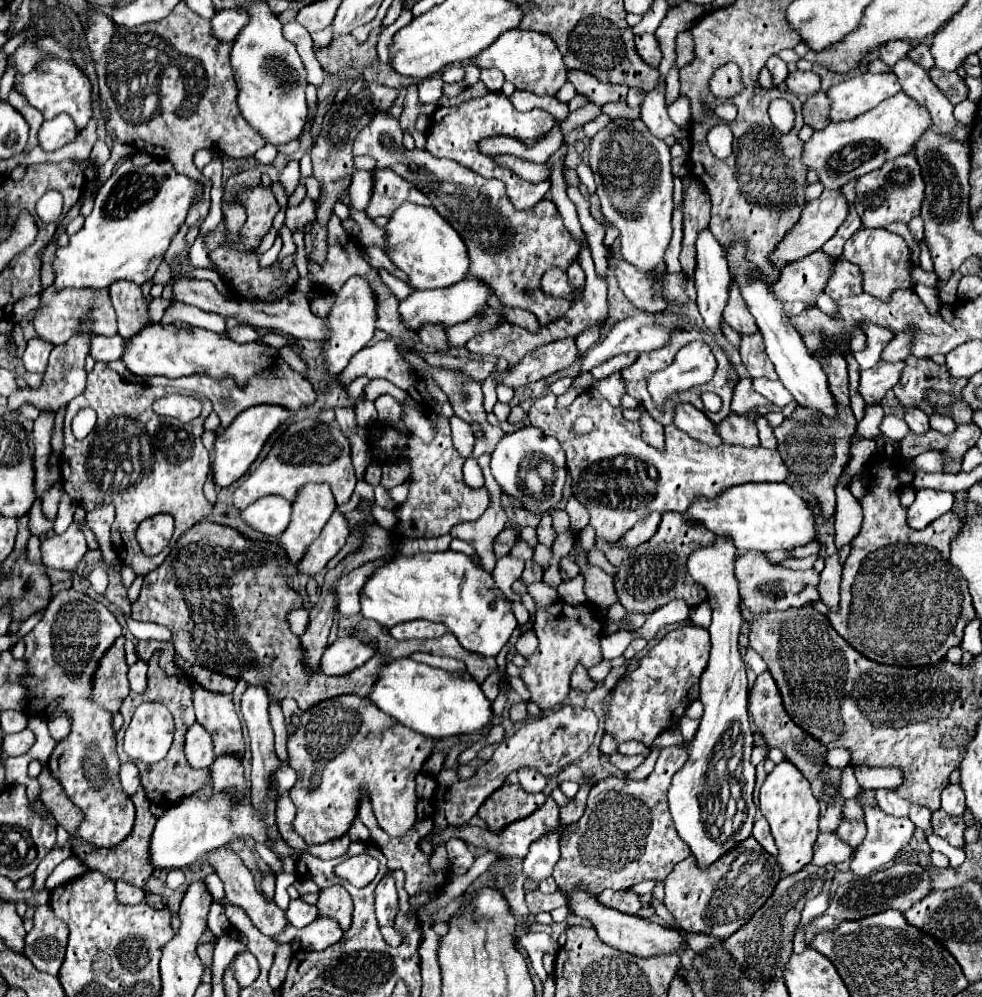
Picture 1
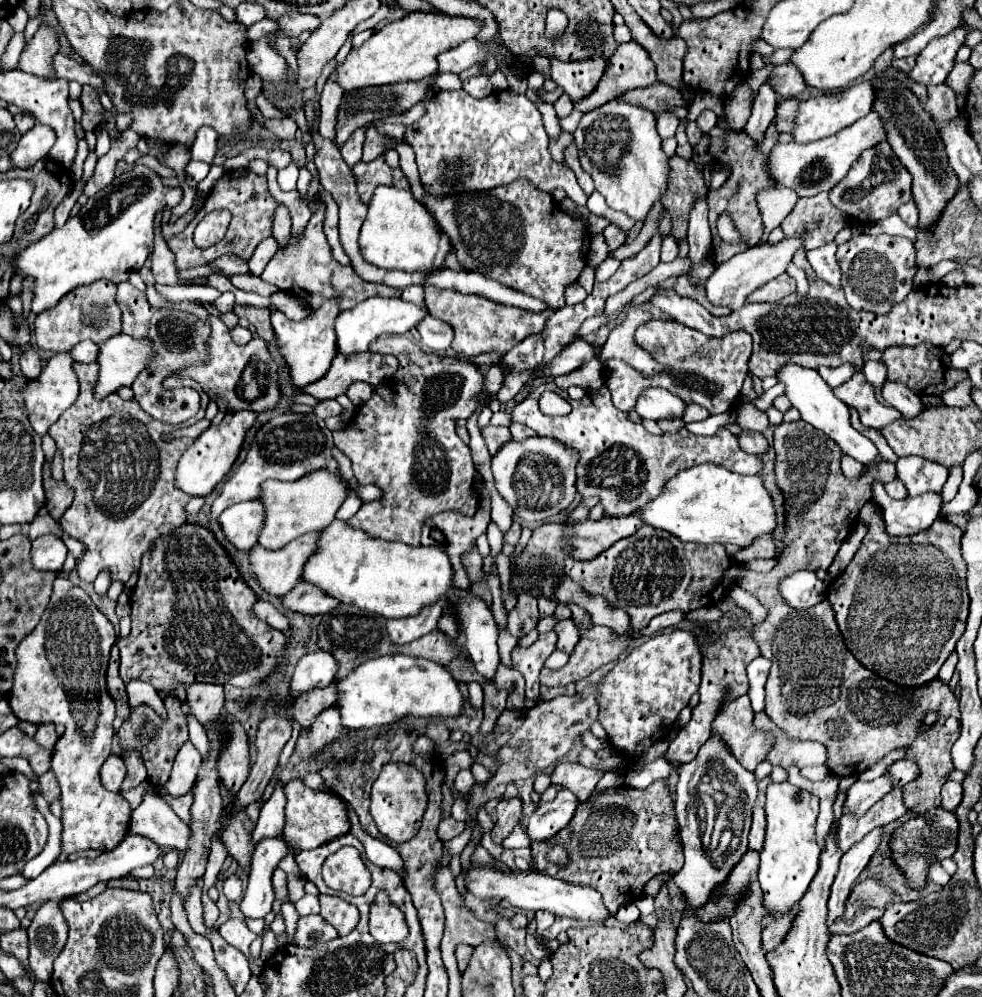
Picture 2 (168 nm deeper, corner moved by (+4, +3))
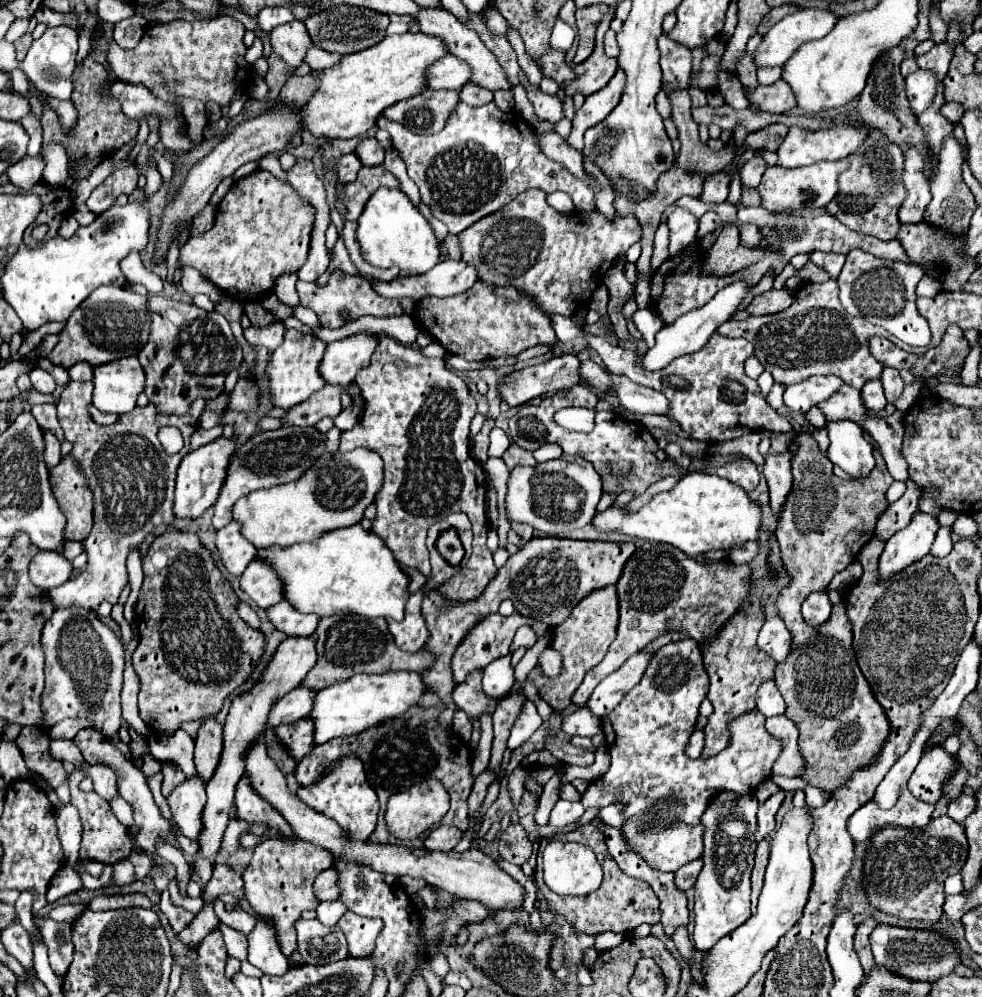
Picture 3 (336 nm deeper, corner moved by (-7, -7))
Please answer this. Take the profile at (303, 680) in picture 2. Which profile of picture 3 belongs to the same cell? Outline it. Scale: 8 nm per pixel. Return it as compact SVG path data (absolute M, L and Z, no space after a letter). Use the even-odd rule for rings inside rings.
M294 688L286 696L282 696L278 702L272 704L268 712L268 728L276 728L280 724L294 724L302 716L310 712L310 698L314 698L314 690L302 690Z

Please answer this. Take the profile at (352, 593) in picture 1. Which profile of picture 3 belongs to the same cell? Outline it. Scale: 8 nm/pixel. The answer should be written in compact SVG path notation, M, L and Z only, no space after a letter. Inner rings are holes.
M286 600L270 606L266 610L266 616L276 630L288 636L312 636L320 622L320 618L314 614L298 614L296 610L290 610L290 604Z

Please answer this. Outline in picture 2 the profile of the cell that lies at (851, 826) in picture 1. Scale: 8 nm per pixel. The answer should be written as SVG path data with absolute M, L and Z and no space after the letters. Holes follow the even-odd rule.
M881 776L873 782L855 782L849 792L847 792L847 800L843 804L843 812L845 814L853 814L853 816L863 816L877 800L881 800L889 790L891 790L891 782L887 780L887 776Z

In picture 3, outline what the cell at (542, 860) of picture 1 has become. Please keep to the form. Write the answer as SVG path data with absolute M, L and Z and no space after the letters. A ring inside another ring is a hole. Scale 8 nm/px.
M558 800L552 814L550 814L550 826L568 826L574 824L580 816L584 814L584 806L582 802L566 802L566 800Z

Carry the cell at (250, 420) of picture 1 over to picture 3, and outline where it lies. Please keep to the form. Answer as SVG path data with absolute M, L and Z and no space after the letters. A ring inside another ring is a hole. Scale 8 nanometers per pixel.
M218 438L206 446L200 446L192 452L188 452L180 466L176 476L176 488L174 488L174 516L176 518L198 518L206 508L214 504L214 498L218 498L218 490L222 488L222 478L226 478L226 466L230 462L230 454L236 450L236 444L232 438Z

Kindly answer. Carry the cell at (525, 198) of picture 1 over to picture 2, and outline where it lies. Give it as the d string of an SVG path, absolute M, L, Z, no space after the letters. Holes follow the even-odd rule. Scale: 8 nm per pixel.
M463 90L437 92L429 98L425 116L413 126L407 126L405 140L415 150L421 184L435 196L489 190L525 178L547 194L557 188L565 190L577 206L585 206L587 202L587 194L579 186L575 172L567 164L557 164L551 158L541 112L523 94L505 90L485 98L473 98Z

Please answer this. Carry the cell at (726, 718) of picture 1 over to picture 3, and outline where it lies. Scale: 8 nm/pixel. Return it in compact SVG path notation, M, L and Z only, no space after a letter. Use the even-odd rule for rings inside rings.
M720 794L710 802L710 810L702 816L706 826L704 838L704 868L696 880L694 904L694 948L710 950L722 936L736 930L752 914L750 910L750 870L754 866L754 832L756 832L758 800L752 794L734 798L734 794Z

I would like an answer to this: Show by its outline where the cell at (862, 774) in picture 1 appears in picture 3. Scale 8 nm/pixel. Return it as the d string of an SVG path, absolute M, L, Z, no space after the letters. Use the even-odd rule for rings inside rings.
M942 746L926 750L908 780L910 792L922 802L936 804L942 798L946 780L954 774L954 770L958 770L958 764L956 754L948 754Z

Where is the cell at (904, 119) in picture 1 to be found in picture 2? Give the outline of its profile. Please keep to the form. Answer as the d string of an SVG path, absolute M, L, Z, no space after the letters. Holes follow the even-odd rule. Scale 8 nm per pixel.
M871 110L867 116L859 118L855 124L843 128L835 136L827 136L827 138L807 142L807 144L797 144L797 142L779 144L771 152L771 160L769 160L771 176L777 182L777 186L793 188L799 196L815 196L815 194L819 194L823 190L831 190L835 184L839 184L847 176L851 164L865 150L875 148L885 138L887 138L887 132L881 122L881 116Z

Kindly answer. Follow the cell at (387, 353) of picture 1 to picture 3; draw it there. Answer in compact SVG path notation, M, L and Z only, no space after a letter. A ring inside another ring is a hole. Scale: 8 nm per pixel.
M324 386L322 390L314 392L308 400L300 402L298 406L290 408L280 420L282 426L314 426L324 416L338 416L342 410L340 394L344 392L344 386Z

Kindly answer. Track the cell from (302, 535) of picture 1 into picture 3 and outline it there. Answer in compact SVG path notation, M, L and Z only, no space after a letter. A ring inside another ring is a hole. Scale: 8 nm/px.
M356 448L350 452L324 452L296 482L254 490L240 498L232 508L232 520L240 524L240 534L256 548L308 542L322 532L358 524L364 518L364 510L380 492L382 480L382 458L378 458L374 450Z

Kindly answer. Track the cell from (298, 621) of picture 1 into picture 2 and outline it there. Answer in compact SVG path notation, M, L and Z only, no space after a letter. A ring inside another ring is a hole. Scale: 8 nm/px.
M259 600L255 604L255 614L259 614L261 620L265 620L269 626L281 630L281 632L289 632L291 630L291 622L287 616L283 616L271 602L265 602L265 600Z

